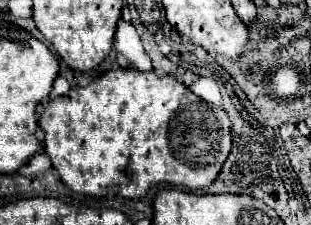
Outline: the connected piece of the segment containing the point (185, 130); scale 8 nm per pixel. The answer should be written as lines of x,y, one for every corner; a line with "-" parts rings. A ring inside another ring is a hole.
118,68
118,70
110,70
106,74
102,74
98,80
90,82
84,88
72,88
66,96
60,98
52,98
48,102
48,106
44,108
42,116
40,116
40,128
44,130
44,150
50,156
54,168
60,172
62,182
80,194
88,194
88,196
104,196
108,190
118,192
124,198
144,198
148,194
148,190
156,184
176,184
176,186
184,186
188,190
200,190
200,188
208,188
216,176
222,170
222,164
228,160
230,152
232,152
232,126
230,120
226,116
226,112
222,108
212,108
208,106
204,100
200,100
188,86
184,86
182,82
176,82
172,76
158,76
156,72
138,72
138,70
128,70
128,68

